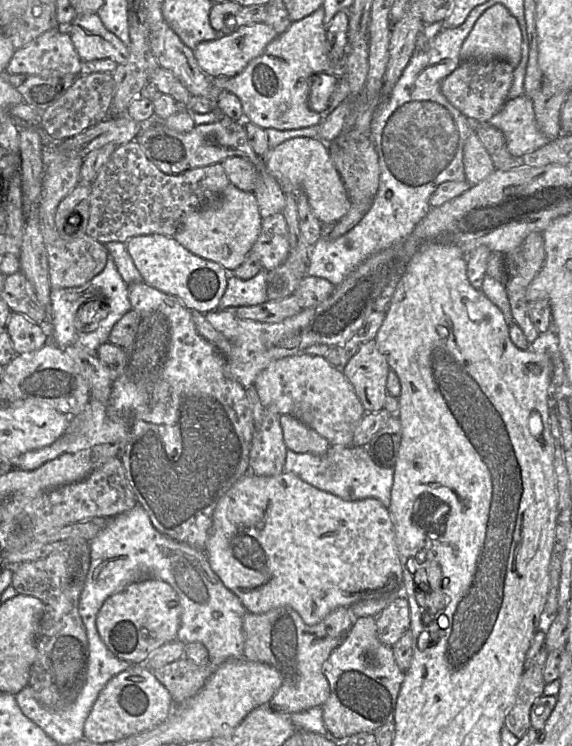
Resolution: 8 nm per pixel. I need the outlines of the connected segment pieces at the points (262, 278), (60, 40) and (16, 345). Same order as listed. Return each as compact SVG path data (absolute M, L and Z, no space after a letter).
M261 269L258 274L248 280L229 274L218 308L254 306L266 301L266 271Z
M53 28L15 50L5 68L8 75L30 74L44 78L79 75L81 60L64 28Z
M20 313L10 314L5 330L16 355L31 354L49 343L49 332Z

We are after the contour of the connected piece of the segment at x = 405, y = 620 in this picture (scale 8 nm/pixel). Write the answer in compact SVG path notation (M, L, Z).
M405 596L396 598L384 608L376 618L379 640L393 647L406 631L410 629L410 607Z

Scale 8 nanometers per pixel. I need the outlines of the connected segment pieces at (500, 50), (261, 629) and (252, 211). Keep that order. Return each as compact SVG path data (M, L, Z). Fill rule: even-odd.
M495 4L487 9L474 24L462 45L460 57L462 62L500 59L515 69L521 60L521 45L522 36L517 20L503 5Z
M288 606L278 607L263 614L246 612L243 617L244 659L259 662L275 668L282 677L282 684L268 703L268 707L283 714L298 713L312 707L321 707L330 695L329 683L322 671L323 662L347 639L354 618L346 607L338 607L330 612L321 622L309 626L299 614Z
M229 183L216 200L190 213L173 237L194 255L218 263L229 273L244 262L261 231L261 223L254 193Z

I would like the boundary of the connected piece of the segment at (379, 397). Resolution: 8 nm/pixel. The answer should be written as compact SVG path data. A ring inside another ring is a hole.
M375 339L362 344L342 371L366 413L384 409L390 367L379 351Z

